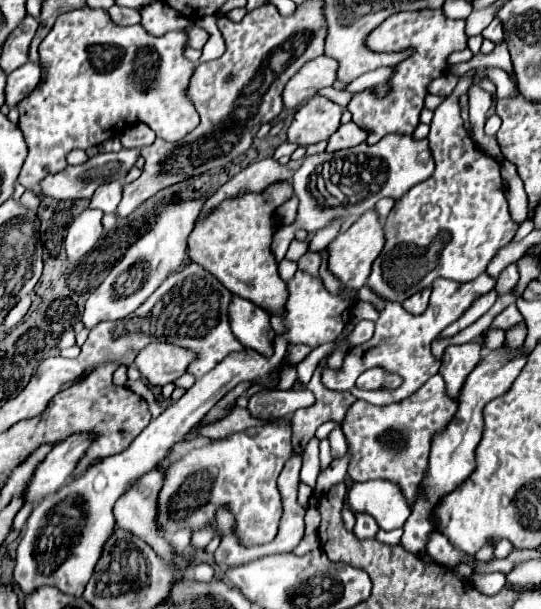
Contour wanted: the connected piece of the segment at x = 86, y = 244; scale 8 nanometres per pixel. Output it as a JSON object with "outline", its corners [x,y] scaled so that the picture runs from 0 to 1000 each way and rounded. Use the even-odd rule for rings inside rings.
{"outline":[[[153,345],[124,374],[120,388],[120,417],[124,427],[146,427],[153,424],[187,391],[190,368],[187,368],[190,348],[187,345]]]}

